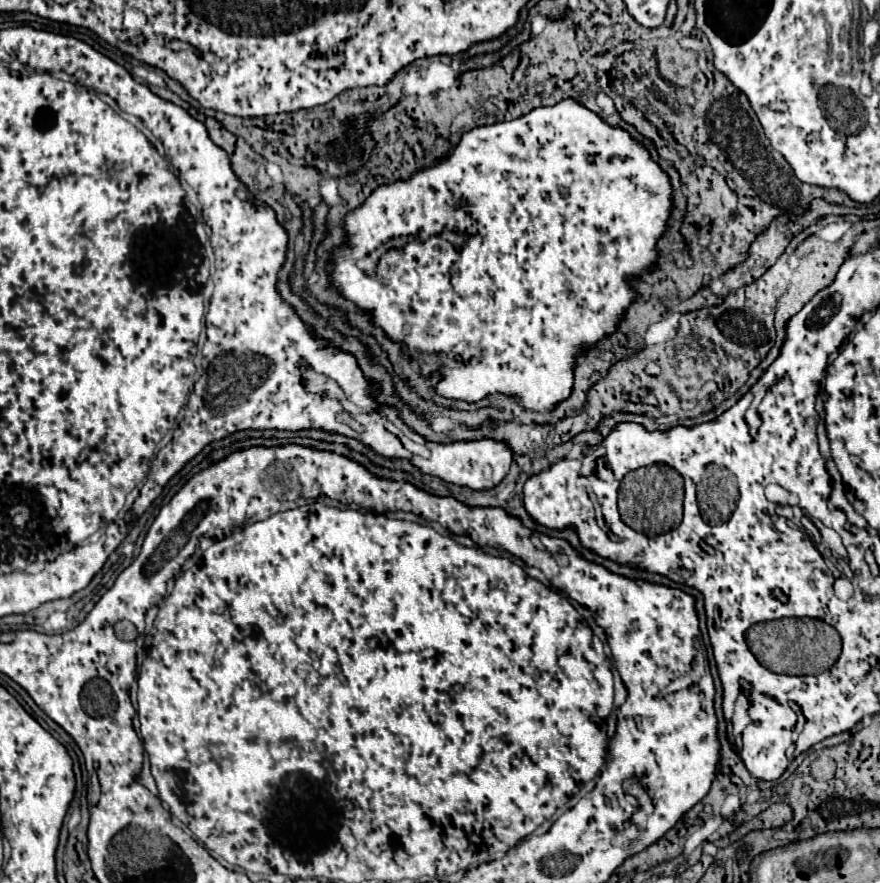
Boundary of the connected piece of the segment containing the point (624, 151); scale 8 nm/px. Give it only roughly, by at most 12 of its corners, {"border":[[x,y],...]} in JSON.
{"border":[[569,98],[345,218],[439,394],[549,410],[671,186]]}

